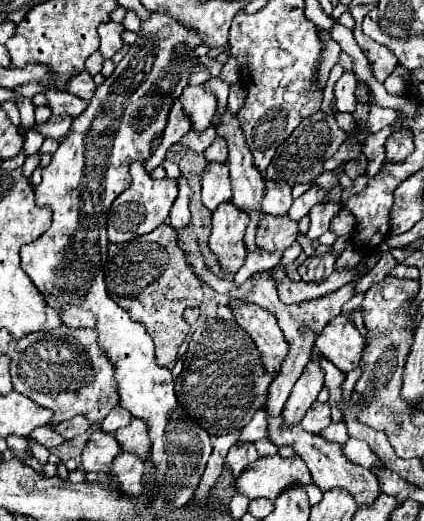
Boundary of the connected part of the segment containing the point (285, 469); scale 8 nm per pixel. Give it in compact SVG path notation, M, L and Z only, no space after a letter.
M266 456L252 462L240 476L234 478L236 494L244 494L248 498L268 498L276 500L276 496L292 486L292 484L312 484L310 472L300 456L282 458L282 456Z

